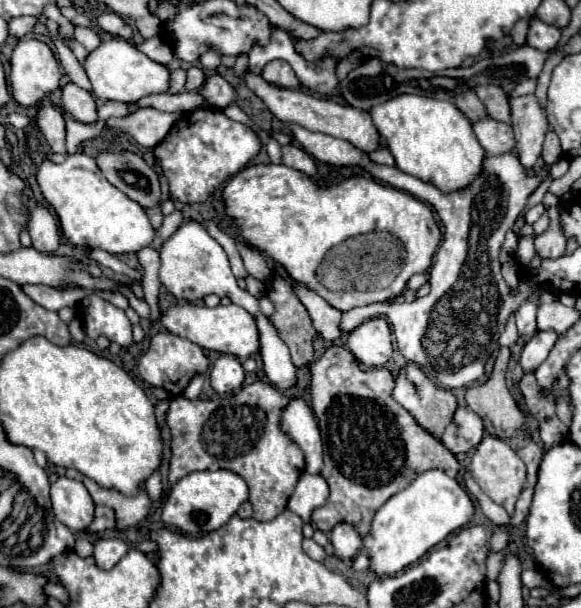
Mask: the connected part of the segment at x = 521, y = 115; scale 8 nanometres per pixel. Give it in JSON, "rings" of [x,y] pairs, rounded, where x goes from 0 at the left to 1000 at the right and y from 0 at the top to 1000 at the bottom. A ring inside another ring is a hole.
{"rings":[[[921,155],[876,161],[880,207],[890,230],[890,260],[910,280],[931,257],[931,240],[945,211],[941,184],[924,168]]]}

